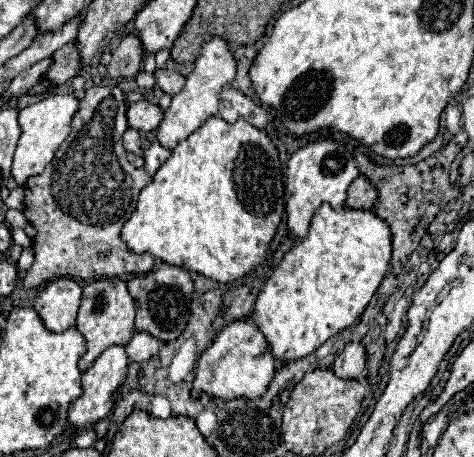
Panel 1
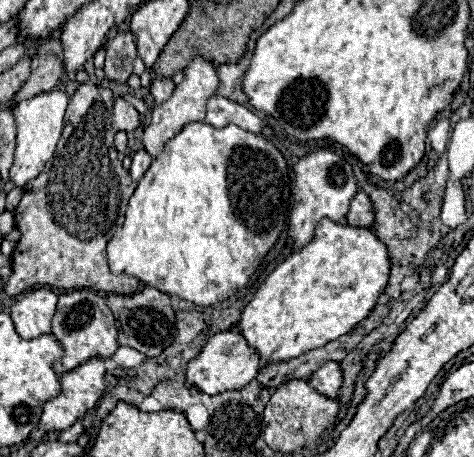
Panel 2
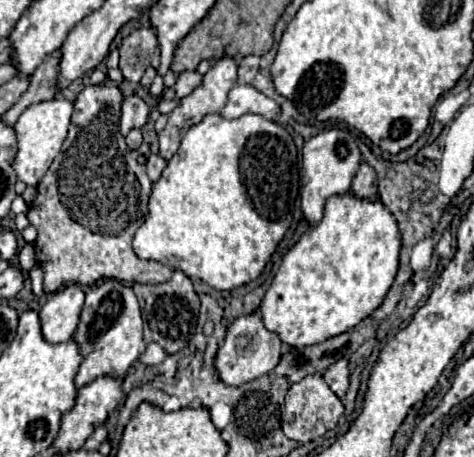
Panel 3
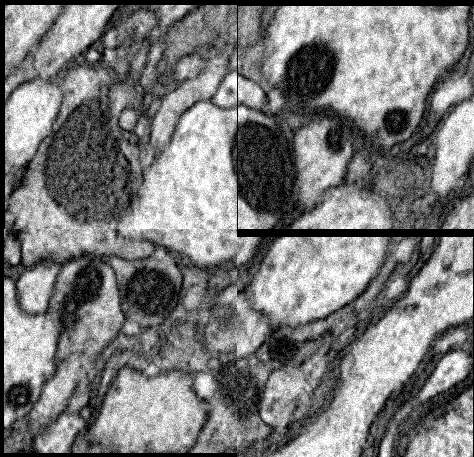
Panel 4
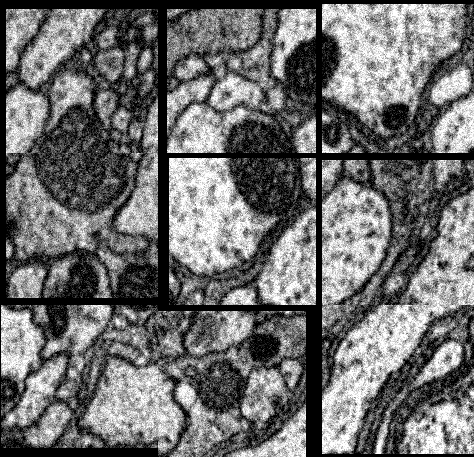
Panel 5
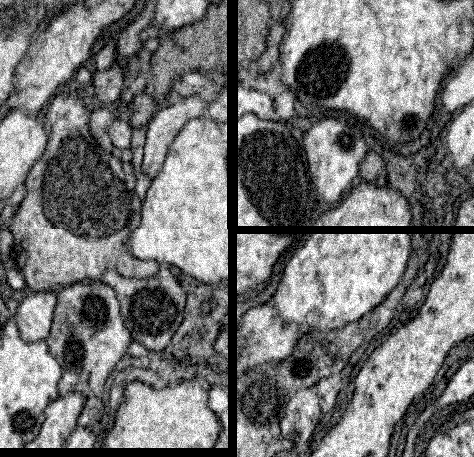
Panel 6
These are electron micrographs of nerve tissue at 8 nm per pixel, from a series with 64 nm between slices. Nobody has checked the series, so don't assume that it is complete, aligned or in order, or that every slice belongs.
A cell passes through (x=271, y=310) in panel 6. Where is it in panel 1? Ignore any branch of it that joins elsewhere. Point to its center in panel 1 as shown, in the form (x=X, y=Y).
(x=241, y=363)

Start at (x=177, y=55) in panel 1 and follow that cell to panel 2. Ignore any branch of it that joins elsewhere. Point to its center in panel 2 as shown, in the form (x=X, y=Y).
(x=216, y=32)

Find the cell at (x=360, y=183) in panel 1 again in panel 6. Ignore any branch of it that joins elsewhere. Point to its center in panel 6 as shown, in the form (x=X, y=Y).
(x=373, y=169)

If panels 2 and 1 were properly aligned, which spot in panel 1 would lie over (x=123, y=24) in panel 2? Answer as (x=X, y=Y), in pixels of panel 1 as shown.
(x=129, y=23)

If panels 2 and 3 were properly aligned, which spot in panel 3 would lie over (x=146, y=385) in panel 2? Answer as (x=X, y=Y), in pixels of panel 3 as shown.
(x=168, y=384)

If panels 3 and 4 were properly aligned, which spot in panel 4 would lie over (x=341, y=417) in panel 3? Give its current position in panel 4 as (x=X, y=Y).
(x=320, y=405)

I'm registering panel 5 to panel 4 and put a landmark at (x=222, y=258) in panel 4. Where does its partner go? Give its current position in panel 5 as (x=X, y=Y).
(x=219, y=265)

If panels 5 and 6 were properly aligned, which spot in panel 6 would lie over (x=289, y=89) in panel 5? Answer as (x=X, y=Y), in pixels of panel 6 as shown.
(x=297, y=97)

